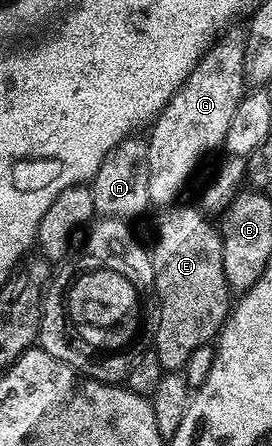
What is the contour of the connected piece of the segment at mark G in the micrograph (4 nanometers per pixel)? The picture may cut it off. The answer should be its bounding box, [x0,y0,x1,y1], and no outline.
[146,42,247,208]

